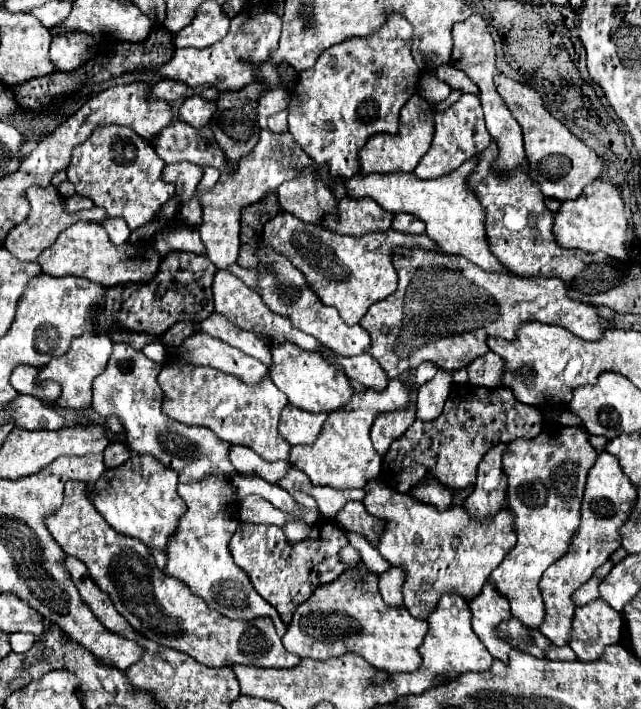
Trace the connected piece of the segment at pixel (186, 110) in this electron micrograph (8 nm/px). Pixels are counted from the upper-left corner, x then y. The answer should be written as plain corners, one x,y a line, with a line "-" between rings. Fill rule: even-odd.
193,95
179,109
179,119
193,125
193,127
197,127
197,129
201,129
201,127
209,125
209,121
215,113
215,107
217,107
215,101
207,101
199,95

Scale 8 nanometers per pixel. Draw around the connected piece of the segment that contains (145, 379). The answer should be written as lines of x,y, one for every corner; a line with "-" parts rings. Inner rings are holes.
115,343
107,369
93,381
93,411
103,419
117,417
123,425
129,449
139,455
153,455
163,465
173,467
179,473
181,483
199,481
199,465
221,465
211,473
229,477
233,473
229,461
229,443
217,439
217,435
205,427
189,427
177,423
161,411
165,393
155,379
159,371
161,365
147,359
143,351
137,351
127,343

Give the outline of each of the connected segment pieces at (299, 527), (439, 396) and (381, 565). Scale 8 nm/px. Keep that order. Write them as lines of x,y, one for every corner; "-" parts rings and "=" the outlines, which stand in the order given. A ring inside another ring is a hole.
291,521
291,523
287,523
287,525
283,527
283,533
285,533
285,537
287,537
291,543
297,543
297,541
309,537
309,529
311,529
311,527
305,525
305,523
301,523
301,521
=
437,371
437,375
419,387
417,393
417,419
433,421
441,415
445,399
453,387
453,375
449,371
=
345,531
345,535
349,537
349,541
351,541
351,545
359,551
359,555
361,555
361,559
363,559
363,563
365,563
365,567
367,569
371,569
371,571
375,571
375,573
383,573
383,571
387,571
391,565
379,555
379,551
375,551
375,547
371,547
361,535
357,535
357,533
353,533
353,531

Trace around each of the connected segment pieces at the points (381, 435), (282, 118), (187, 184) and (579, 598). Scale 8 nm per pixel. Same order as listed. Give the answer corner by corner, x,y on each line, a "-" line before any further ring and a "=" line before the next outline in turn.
415,401
409,411
395,411
395,413
385,413
379,415
371,427
371,441
375,451
383,457
391,443
407,431
407,427
415,421
=
281,111
277,115
271,115
267,119
267,127
275,133
287,133
287,111
=
189,161
171,163
171,165
165,165
165,169
163,169
163,179
177,187
177,195
181,197
183,203
191,199
201,177
203,177
203,169
=
611,561
603,563
603,565
593,573
593,577
573,595
573,599
575,599
575,603
577,603
579,607
585,605
585,603
589,603
589,601
595,601
595,599
599,597
599,583
601,583
601,579
605,579
605,575
609,575
611,569
613,569
613,563
611,563

